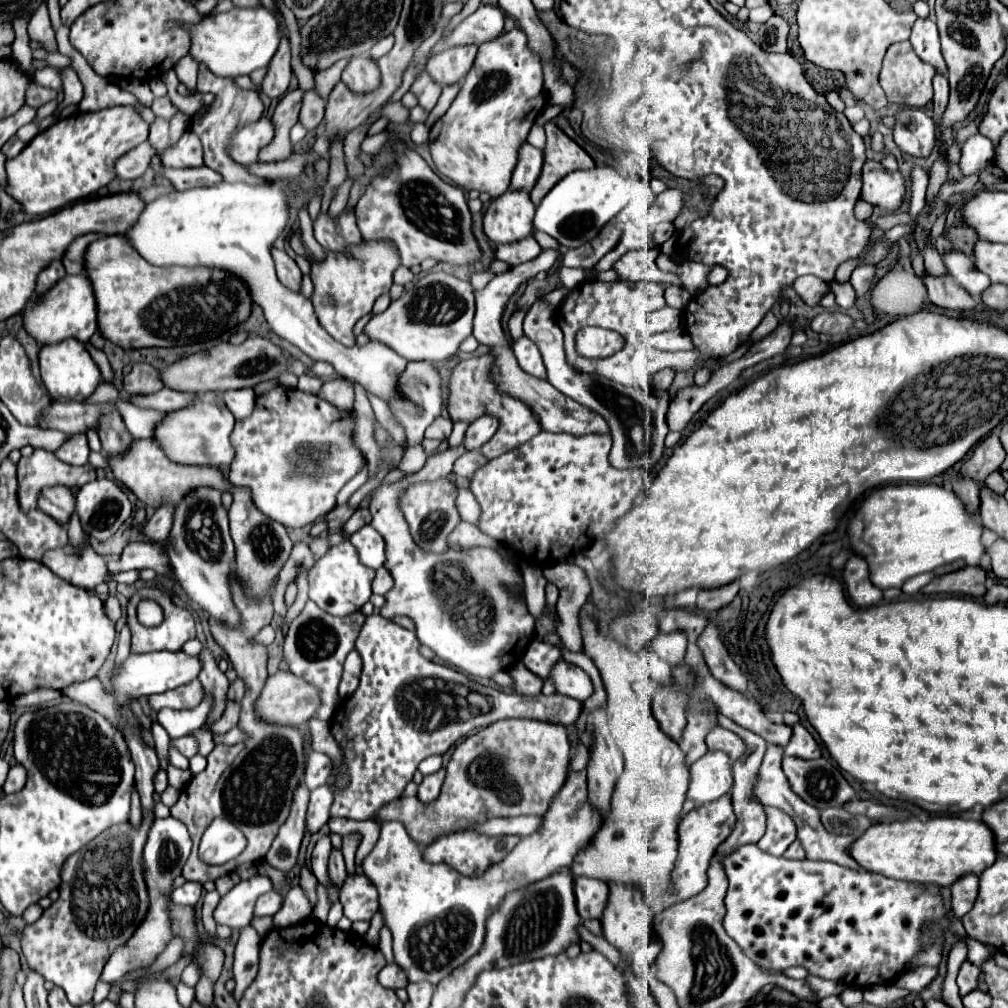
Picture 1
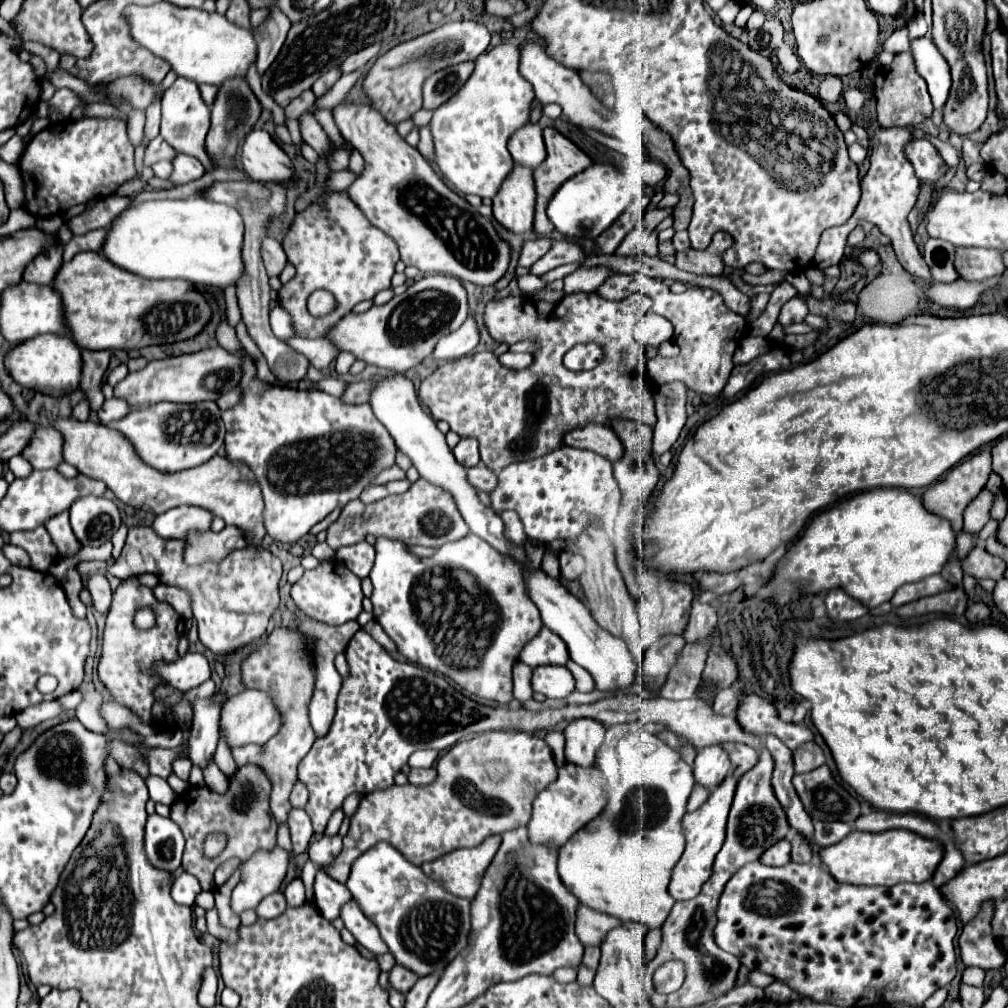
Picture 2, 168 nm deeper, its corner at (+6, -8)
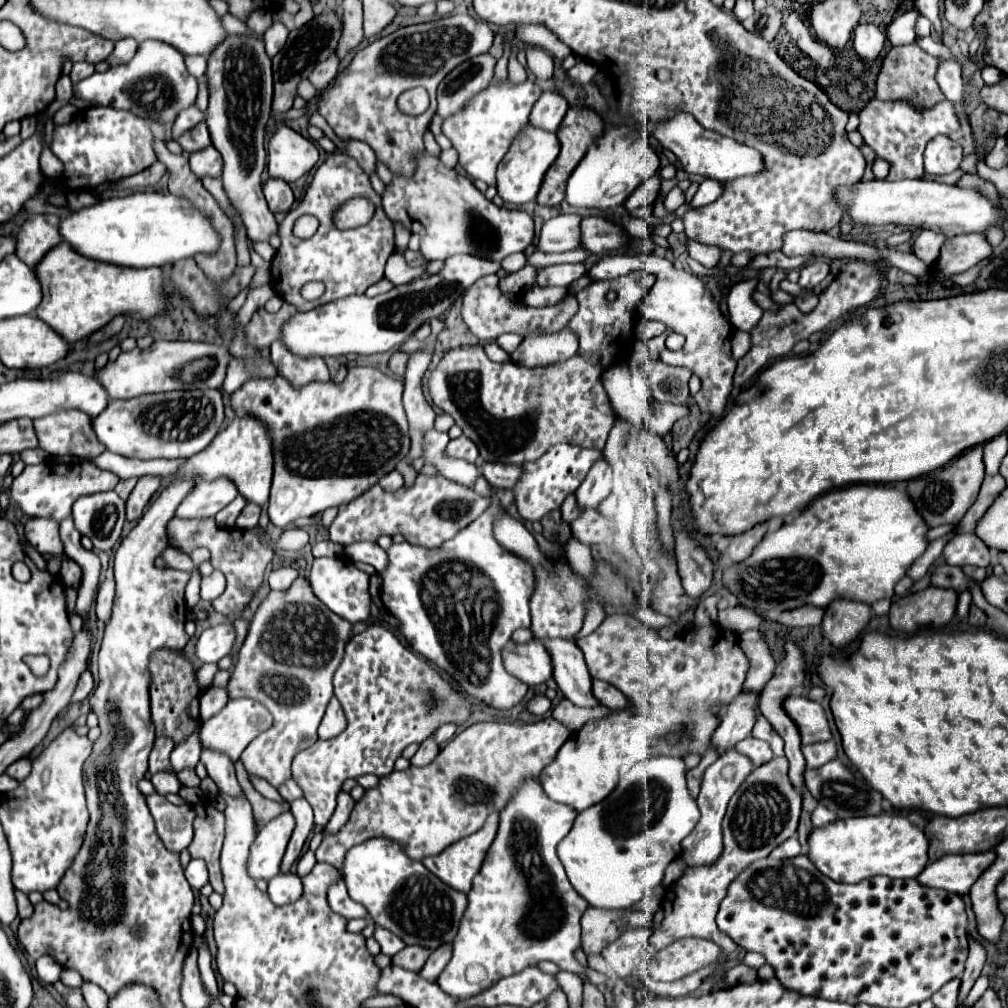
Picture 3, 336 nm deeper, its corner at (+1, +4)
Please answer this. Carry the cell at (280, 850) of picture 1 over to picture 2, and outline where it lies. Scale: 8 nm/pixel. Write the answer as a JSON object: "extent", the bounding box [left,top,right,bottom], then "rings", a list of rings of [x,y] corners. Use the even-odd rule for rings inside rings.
{"extent":[233,626,317,822],"rings":[[[277,626],[271,634],[265,636],[263,644],[251,652],[241,664],[241,680],[245,688],[255,688],[269,692],[277,710],[281,712],[281,732],[273,736],[265,746],[247,746],[233,750],[233,758],[237,766],[241,764],[257,764],[265,768],[265,776],[271,782],[271,812],[277,822],[287,822],[287,814],[291,810],[289,794],[293,784],[297,782],[297,764],[313,746],[317,738],[311,722],[309,722],[309,700],[313,696],[313,640],[305,644],[301,640],[301,632],[293,626]]]}

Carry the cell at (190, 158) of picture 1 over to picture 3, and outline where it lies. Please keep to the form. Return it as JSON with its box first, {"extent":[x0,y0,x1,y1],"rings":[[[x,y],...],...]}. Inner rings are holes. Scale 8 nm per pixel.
{"extent":[190,146,222,178],"rings":[[[206,146],[206,148],[190,154],[190,170],[198,178],[202,178],[202,176],[220,178],[220,174],[222,174],[222,158],[218,156],[218,152],[212,146]]]}

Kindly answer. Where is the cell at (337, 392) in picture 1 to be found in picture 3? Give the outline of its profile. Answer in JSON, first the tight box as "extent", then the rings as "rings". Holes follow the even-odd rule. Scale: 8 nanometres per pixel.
{"extent":[388,352,408,376],"rings":[[[394,352],[390,362],[388,362],[388,368],[396,374],[396,376],[404,376],[404,370],[406,370],[406,360],[408,356],[406,354],[400,354],[400,352]]]}

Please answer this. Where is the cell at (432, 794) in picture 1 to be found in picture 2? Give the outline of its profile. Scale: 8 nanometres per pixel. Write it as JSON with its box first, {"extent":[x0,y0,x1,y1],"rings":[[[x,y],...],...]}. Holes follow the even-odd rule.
{"extent":[409,768,435,784],"rings":[[[411,768],[409,782],[411,784],[431,784],[435,780],[435,768]]]}

